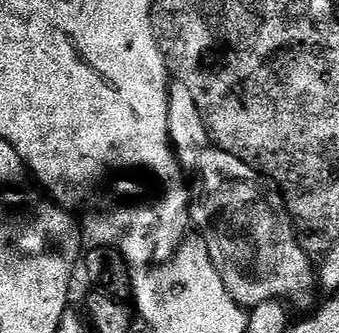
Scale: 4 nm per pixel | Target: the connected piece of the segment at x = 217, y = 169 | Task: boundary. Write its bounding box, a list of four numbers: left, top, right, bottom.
[168,81,318,308]

